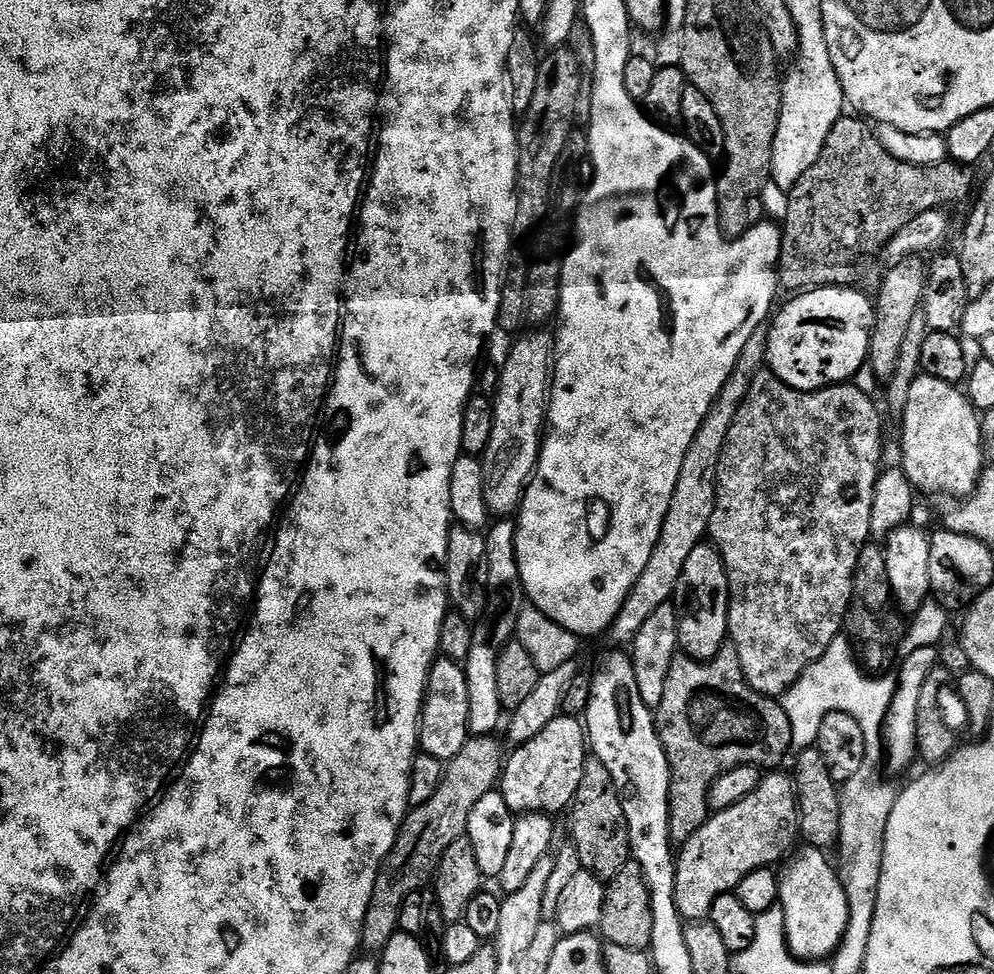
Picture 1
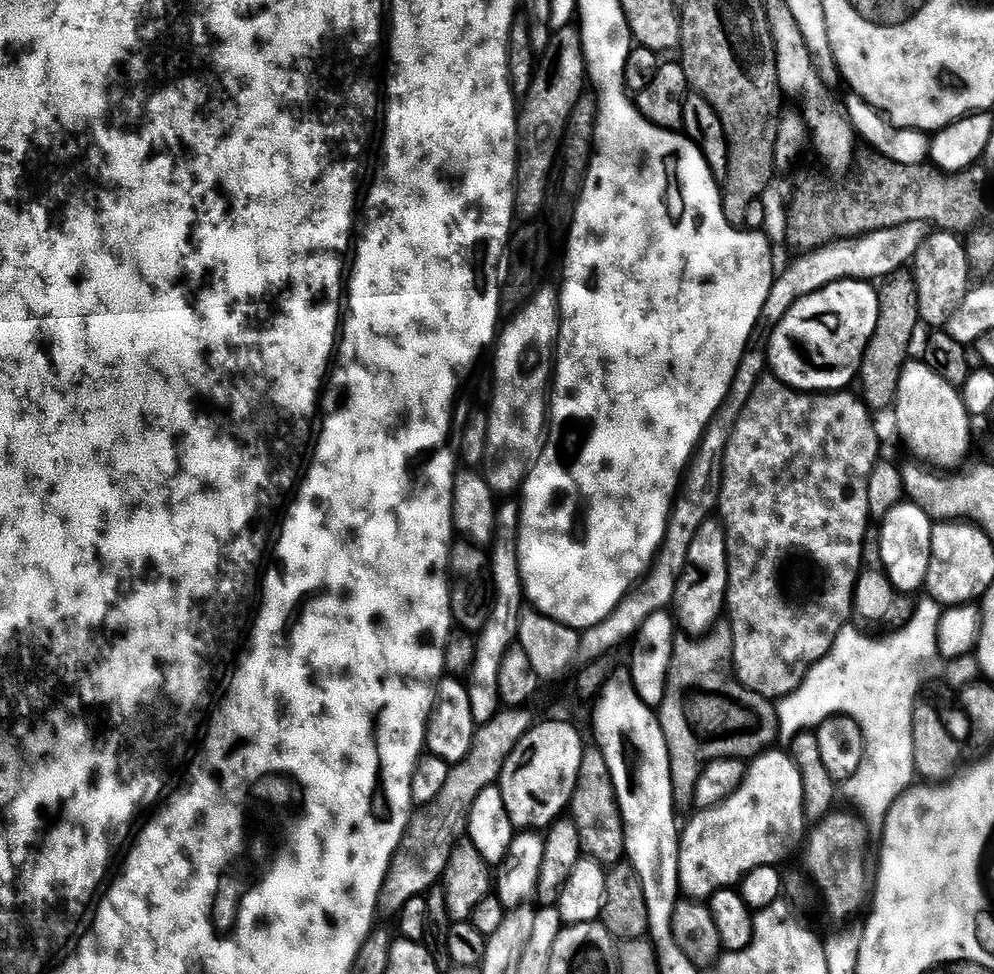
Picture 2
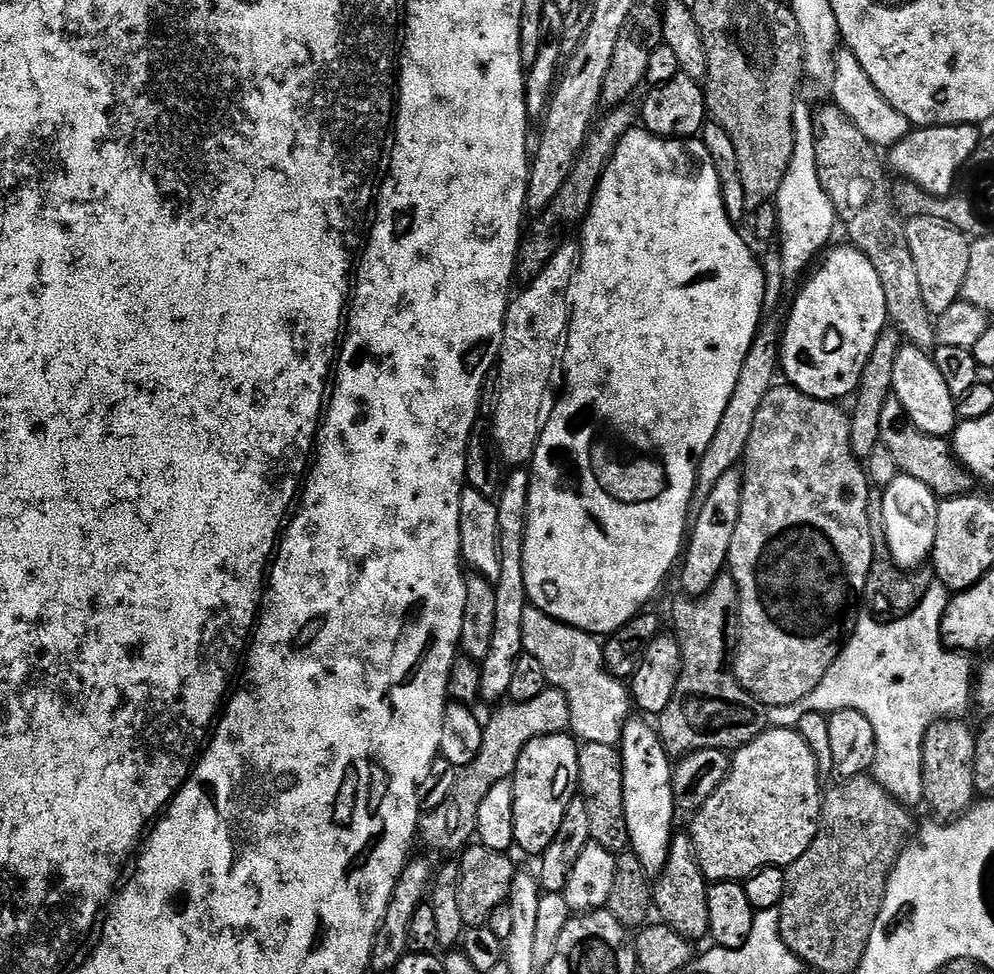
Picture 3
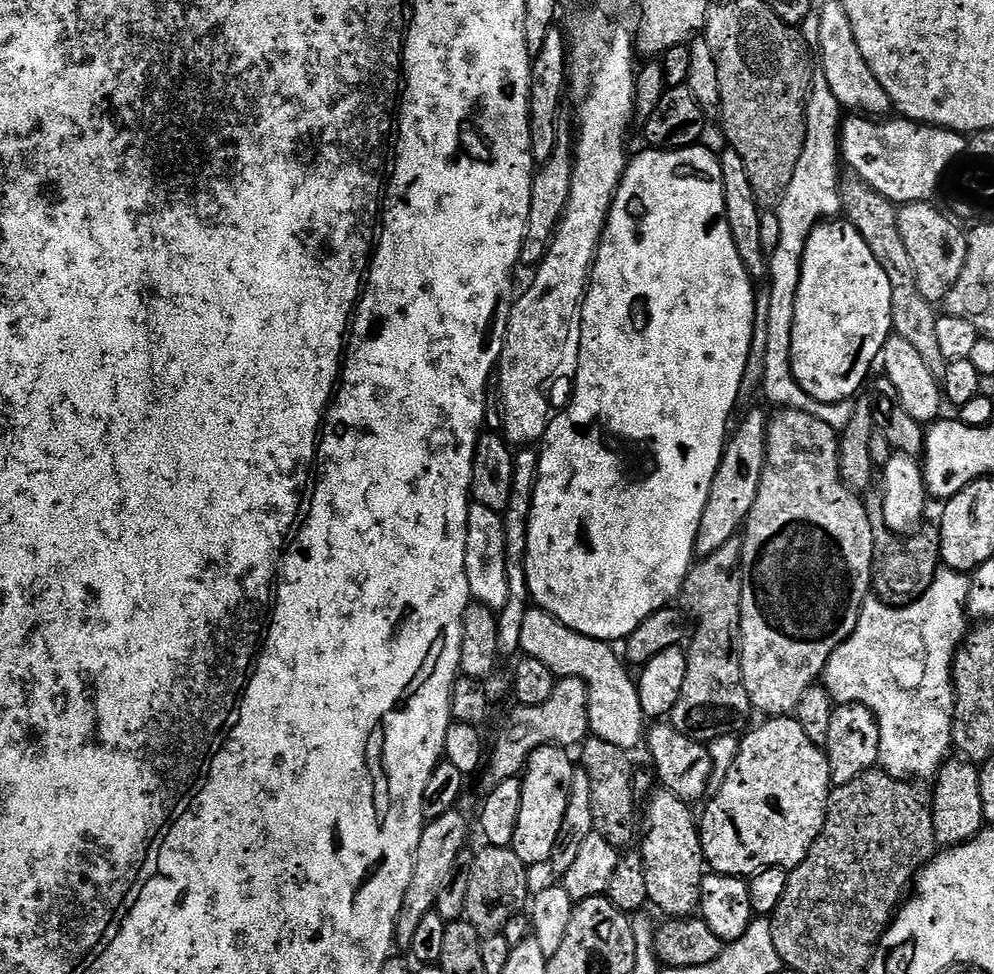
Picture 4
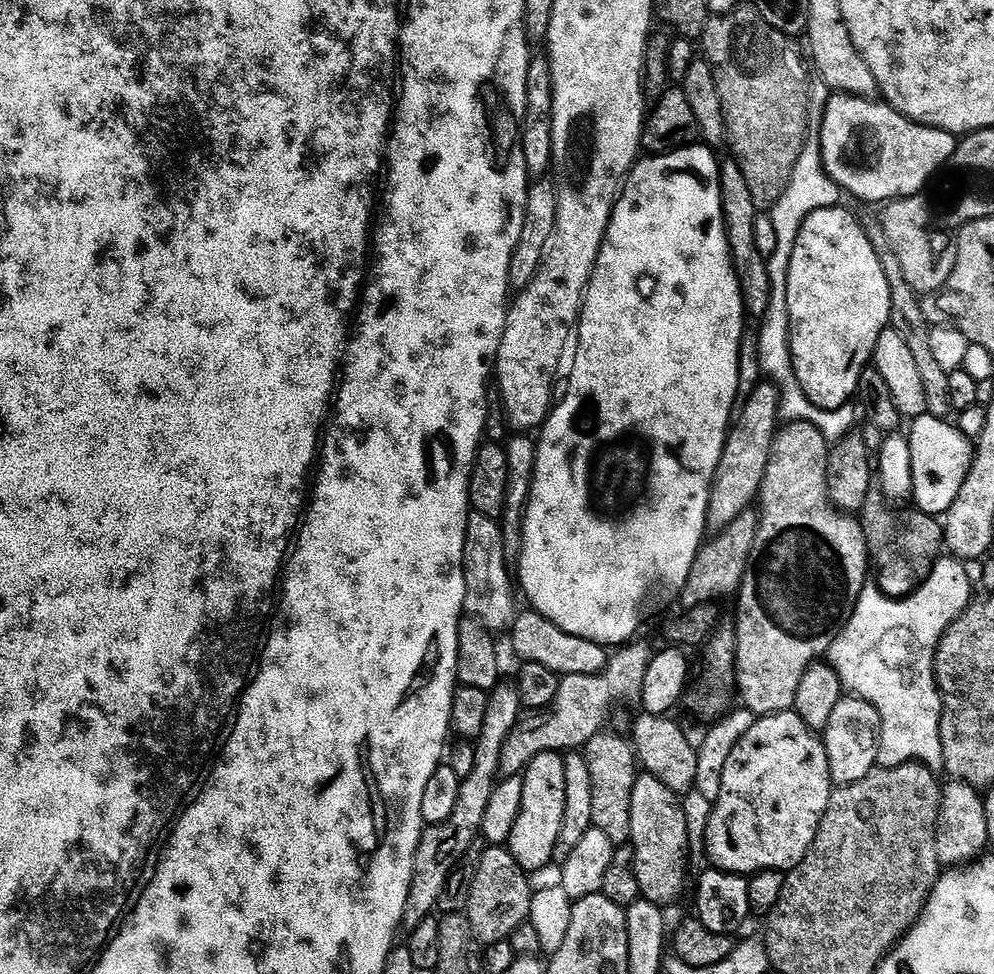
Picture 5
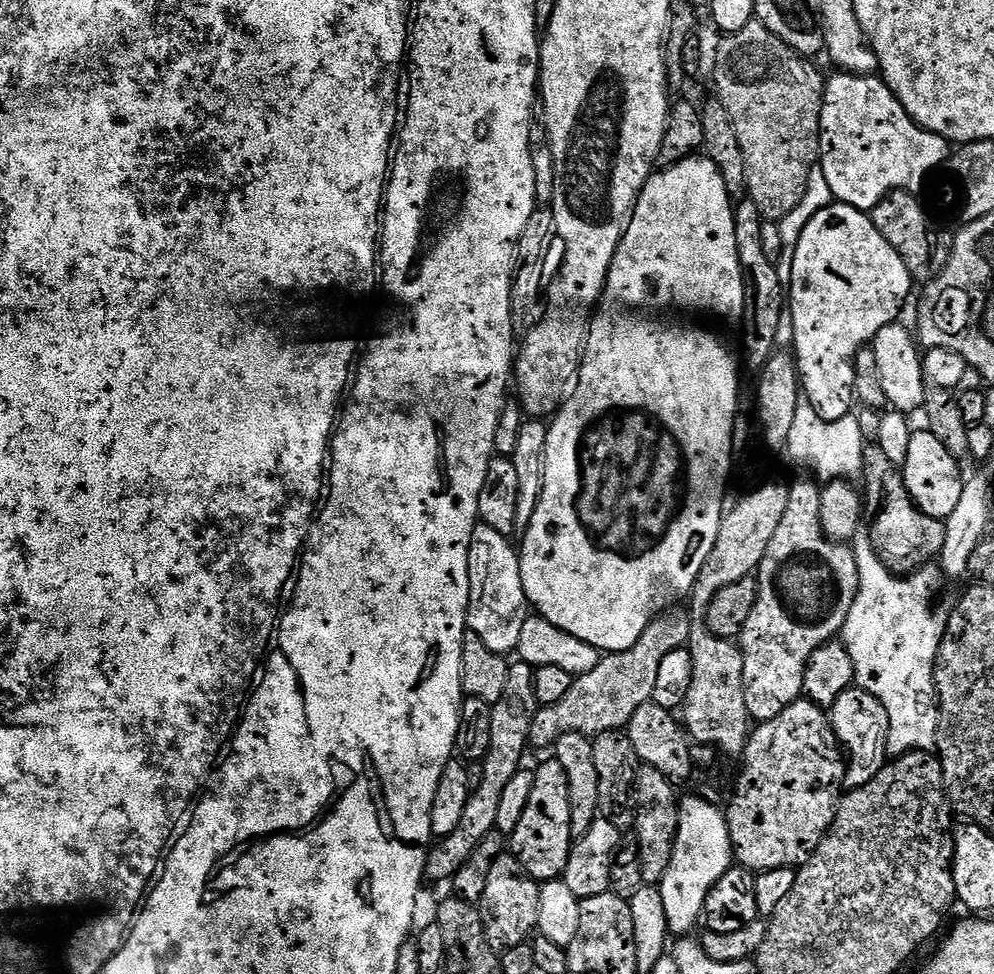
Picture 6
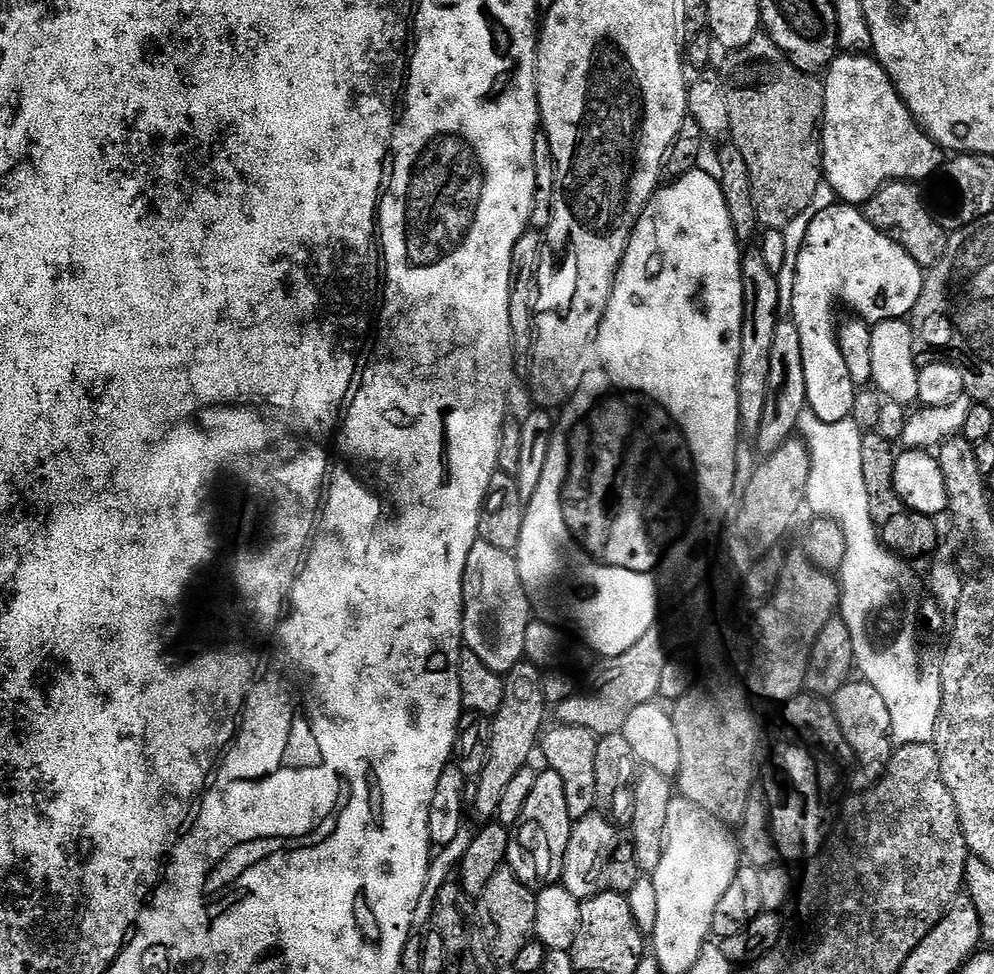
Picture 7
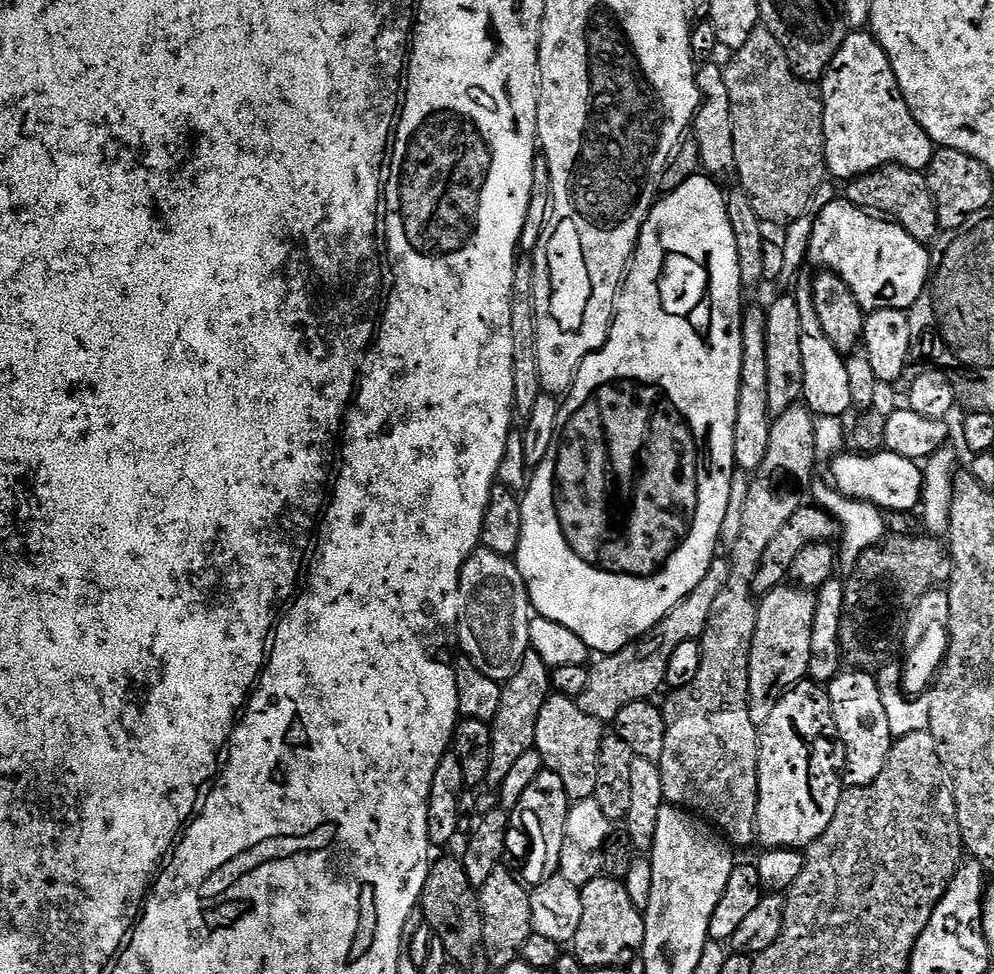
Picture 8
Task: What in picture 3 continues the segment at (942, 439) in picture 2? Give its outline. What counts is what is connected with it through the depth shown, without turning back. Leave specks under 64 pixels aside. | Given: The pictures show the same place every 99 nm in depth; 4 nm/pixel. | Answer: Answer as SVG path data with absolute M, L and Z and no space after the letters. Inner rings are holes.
M901 347L894 362L892 392L900 399L903 415L910 419L911 427L931 436L951 437L958 423L957 397L950 394L946 381L932 361L931 355L923 348Z

